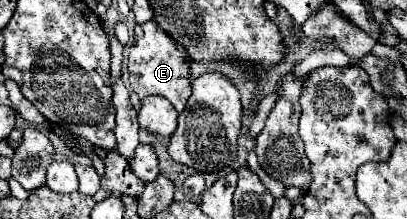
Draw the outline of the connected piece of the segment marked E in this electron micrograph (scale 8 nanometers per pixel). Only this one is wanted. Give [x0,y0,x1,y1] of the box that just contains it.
[127,20,191,112]

